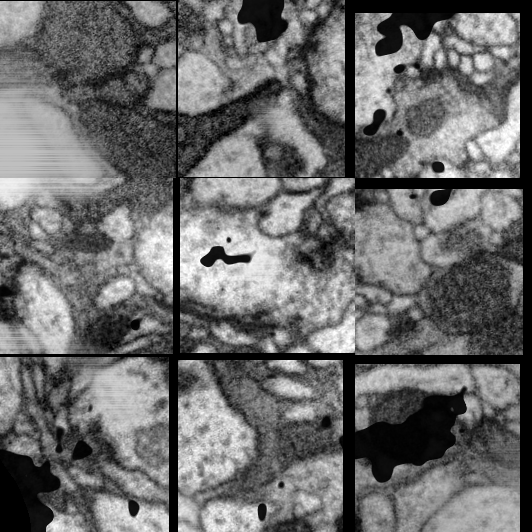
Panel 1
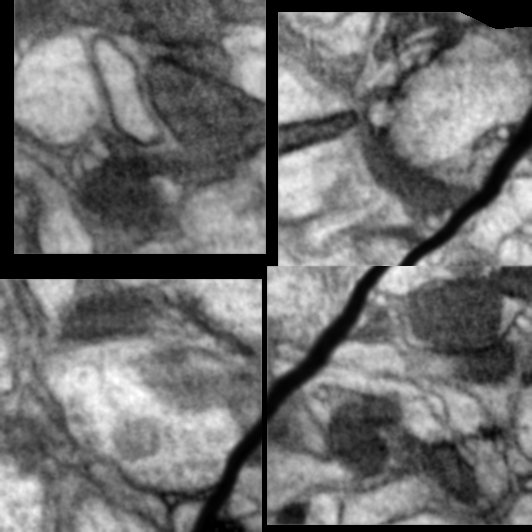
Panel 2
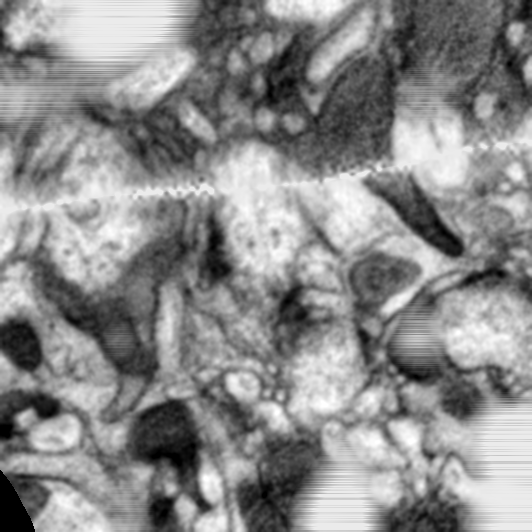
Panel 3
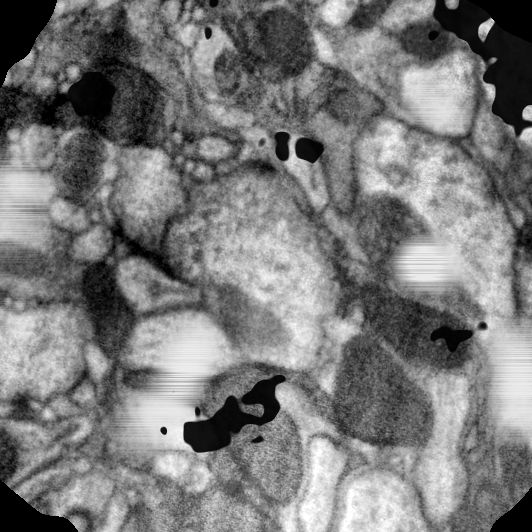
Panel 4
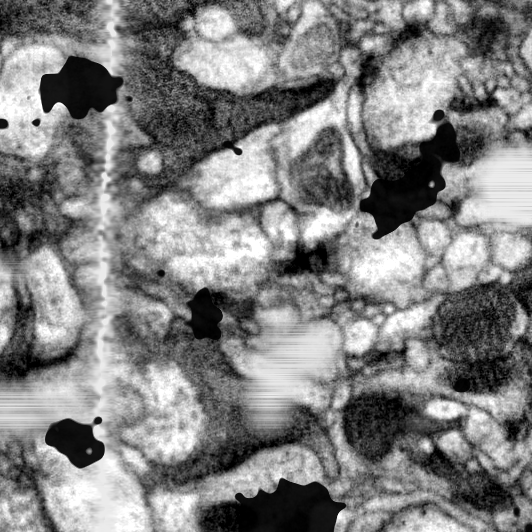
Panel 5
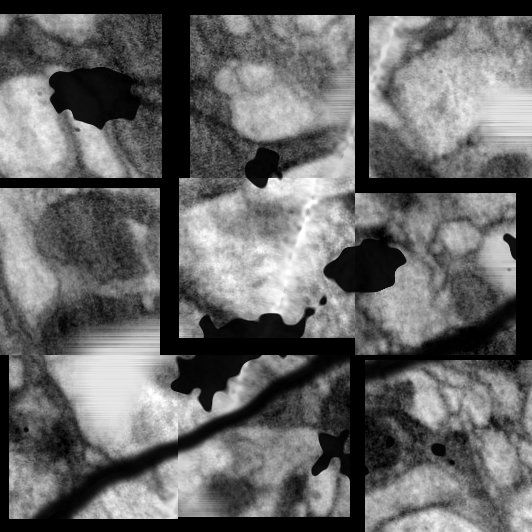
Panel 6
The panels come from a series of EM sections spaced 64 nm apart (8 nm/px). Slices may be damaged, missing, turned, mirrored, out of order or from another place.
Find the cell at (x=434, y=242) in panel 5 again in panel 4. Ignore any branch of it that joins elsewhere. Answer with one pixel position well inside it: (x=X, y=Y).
(x=92, y=246)

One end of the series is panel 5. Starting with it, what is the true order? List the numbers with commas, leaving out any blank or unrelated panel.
5, 3, 1, 2, 6, 4

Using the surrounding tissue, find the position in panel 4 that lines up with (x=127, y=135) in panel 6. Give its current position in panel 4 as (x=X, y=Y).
(x=291, y=471)

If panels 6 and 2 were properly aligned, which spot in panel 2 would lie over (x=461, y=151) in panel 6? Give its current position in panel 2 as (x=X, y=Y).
(x=465, y=155)

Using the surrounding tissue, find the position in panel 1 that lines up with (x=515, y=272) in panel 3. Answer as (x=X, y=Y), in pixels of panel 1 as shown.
(x=309, y=30)

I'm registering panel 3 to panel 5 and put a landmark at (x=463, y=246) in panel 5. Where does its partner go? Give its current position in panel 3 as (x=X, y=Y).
(x=368, y=439)

